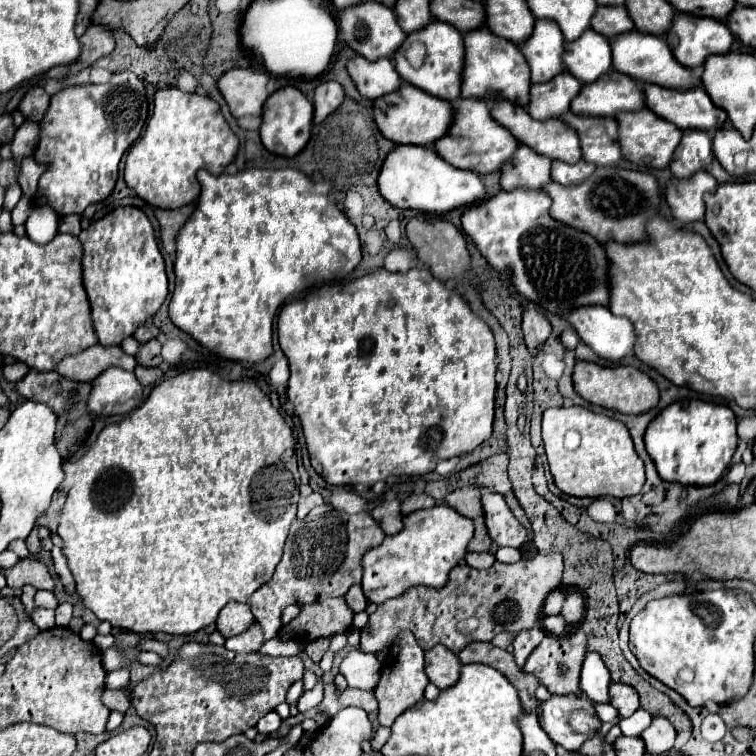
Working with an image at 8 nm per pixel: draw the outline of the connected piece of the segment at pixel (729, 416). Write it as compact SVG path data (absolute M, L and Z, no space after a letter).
M678 400L650 422L644 442L664 482L676 482L682 486L712 486L726 474L736 452L736 416L728 406L704 400Z

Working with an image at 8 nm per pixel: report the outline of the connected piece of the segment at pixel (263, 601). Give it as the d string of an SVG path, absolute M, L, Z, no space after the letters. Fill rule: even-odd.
M322 504L316 506L304 520L296 520L290 528L286 546L284 546L284 556L278 562L274 576L262 584L254 596L250 598L250 608L252 614L256 618L256 622L262 626L262 636L264 640L272 640L278 636L278 624L280 624L280 612L284 606L288 604L308 604L308 602L316 602L320 598L328 598L328 596L344 596L350 586L360 584L362 582L362 556L378 546L382 540L386 538L384 530L380 528L380 524L370 516L370 512L362 510L358 514L346 514L344 510L336 510L330 504Z

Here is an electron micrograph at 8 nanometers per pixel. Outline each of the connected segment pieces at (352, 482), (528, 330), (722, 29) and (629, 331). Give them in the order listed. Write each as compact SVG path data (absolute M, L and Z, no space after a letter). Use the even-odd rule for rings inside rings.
M412 268L408 272L378 270L348 284L320 286L306 294L304 300L300 298L288 302L282 308L278 316L278 340L282 352L290 362L292 374L288 380L288 400L294 404L294 412L302 422L310 464L330 486L374 486L378 480L386 480L388 476L426 474L436 468L438 460L472 452L492 434L496 398L496 348L492 330L486 322L482 322L482 318L472 312L472 308L468 308L468 302L456 290L436 280L426 268Z
M536 310L524 312L524 320L522 320L522 330L524 330L524 340L530 352L536 352L544 346L544 342L550 336L550 322L538 314Z
M678 14L670 34L666 36L674 58L686 68L704 66L712 54L728 54L734 36L724 22L714 18L694 18L692 14Z
M586 306L586 310L576 310L574 314L568 316L568 322L574 326L580 340L584 344L588 344L596 352L596 356L600 356L604 360L618 362L618 360L634 354L636 332L634 332L632 322L622 316L614 316L610 310L602 310L602 306Z

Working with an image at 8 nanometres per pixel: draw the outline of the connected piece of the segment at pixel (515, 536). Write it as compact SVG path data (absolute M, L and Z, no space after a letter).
M482 488L482 506L492 542L496 542L498 546L520 548L528 540L528 530L514 518L500 494Z

